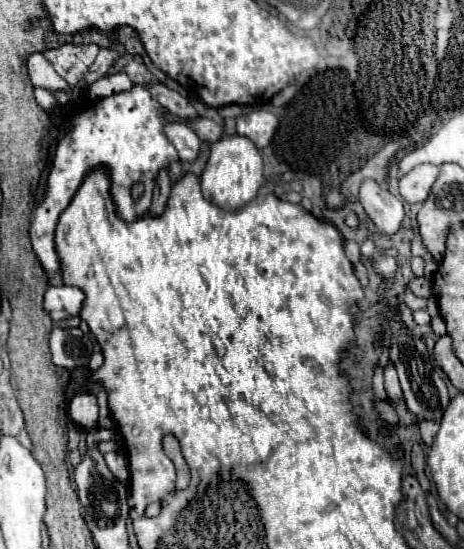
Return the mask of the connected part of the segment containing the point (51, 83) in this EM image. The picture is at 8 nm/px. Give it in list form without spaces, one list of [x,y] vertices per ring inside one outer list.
[[[34,52],[34,54],[28,56],[28,76],[30,76],[34,86],[46,88],[50,92],[68,90],[66,80],[56,74],[54,66],[44,58],[42,52]]]

